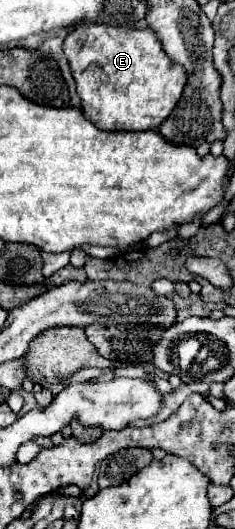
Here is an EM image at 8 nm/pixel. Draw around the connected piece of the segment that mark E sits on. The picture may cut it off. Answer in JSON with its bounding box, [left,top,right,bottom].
[63,26,187,132]

